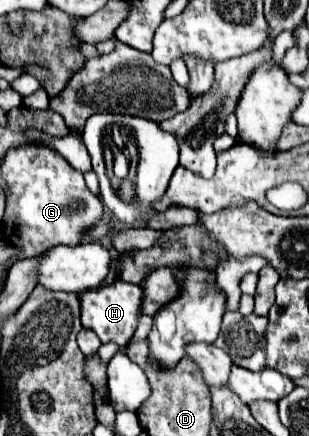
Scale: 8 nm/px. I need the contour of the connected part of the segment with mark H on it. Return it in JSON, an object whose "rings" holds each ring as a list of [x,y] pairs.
{"rings":[[[114,280],[112,284],[100,286],[96,290],[86,290],[80,294],[80,310],[82,310],[82,326],[98,334],[102,344],[114,342],[118,346],[126,346],[136,330],[140,316],[140,298],[142,290],[136,284],[128,284],[122,280]]]}

